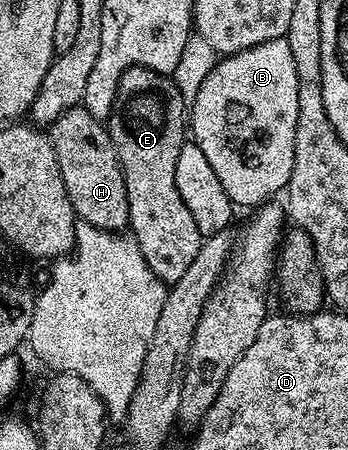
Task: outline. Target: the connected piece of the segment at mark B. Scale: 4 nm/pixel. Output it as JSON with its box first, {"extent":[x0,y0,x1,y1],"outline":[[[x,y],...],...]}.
{"extent":[189,37,297,207],"outline":[[[278,37],[216,60],[201,91],[189,103],[189,133],[195,136],[193,144],[205,151],[232,206],[258,207],[270,202],[274,193],[282,194],[293,175],[293,141],[297,139],[297,63],[293,63],[287,38]]]}

